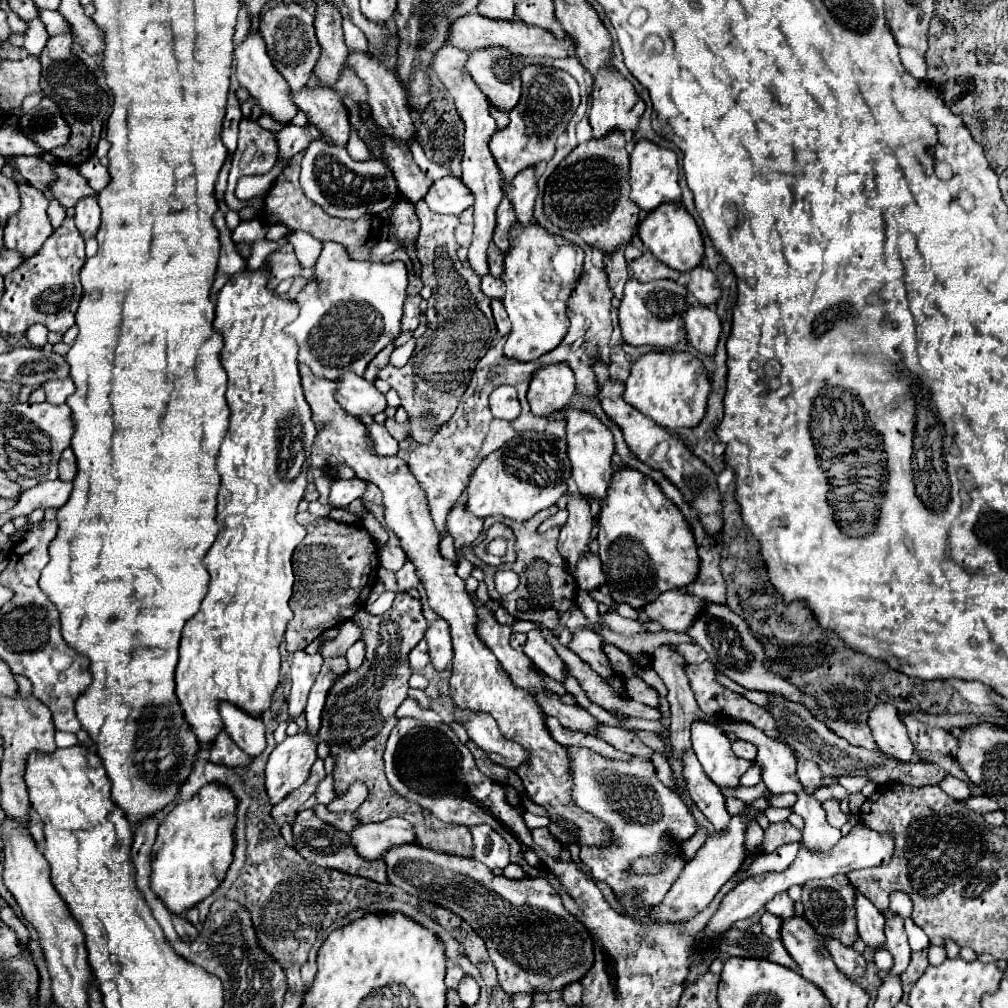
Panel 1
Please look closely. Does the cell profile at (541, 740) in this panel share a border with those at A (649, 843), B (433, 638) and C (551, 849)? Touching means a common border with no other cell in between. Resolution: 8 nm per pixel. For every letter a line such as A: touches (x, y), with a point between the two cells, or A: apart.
A: touches (586, 809)
B: touches (450, 638)
C: touches (555, 836)

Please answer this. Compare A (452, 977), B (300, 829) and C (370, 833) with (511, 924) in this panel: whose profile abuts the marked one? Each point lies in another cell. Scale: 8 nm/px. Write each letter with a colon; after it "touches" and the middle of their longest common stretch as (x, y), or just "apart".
A: apart
B: touches (386, 869)
C: touches (398, 846)

